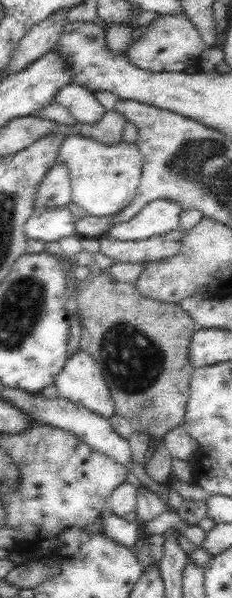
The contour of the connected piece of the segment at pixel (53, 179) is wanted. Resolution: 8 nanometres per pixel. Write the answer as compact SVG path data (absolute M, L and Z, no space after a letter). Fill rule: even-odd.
M55 163L41 181L34 198L33 207L34 209L37 207L61 209L71 202L71 197L69 169L66 169L65 164Z

